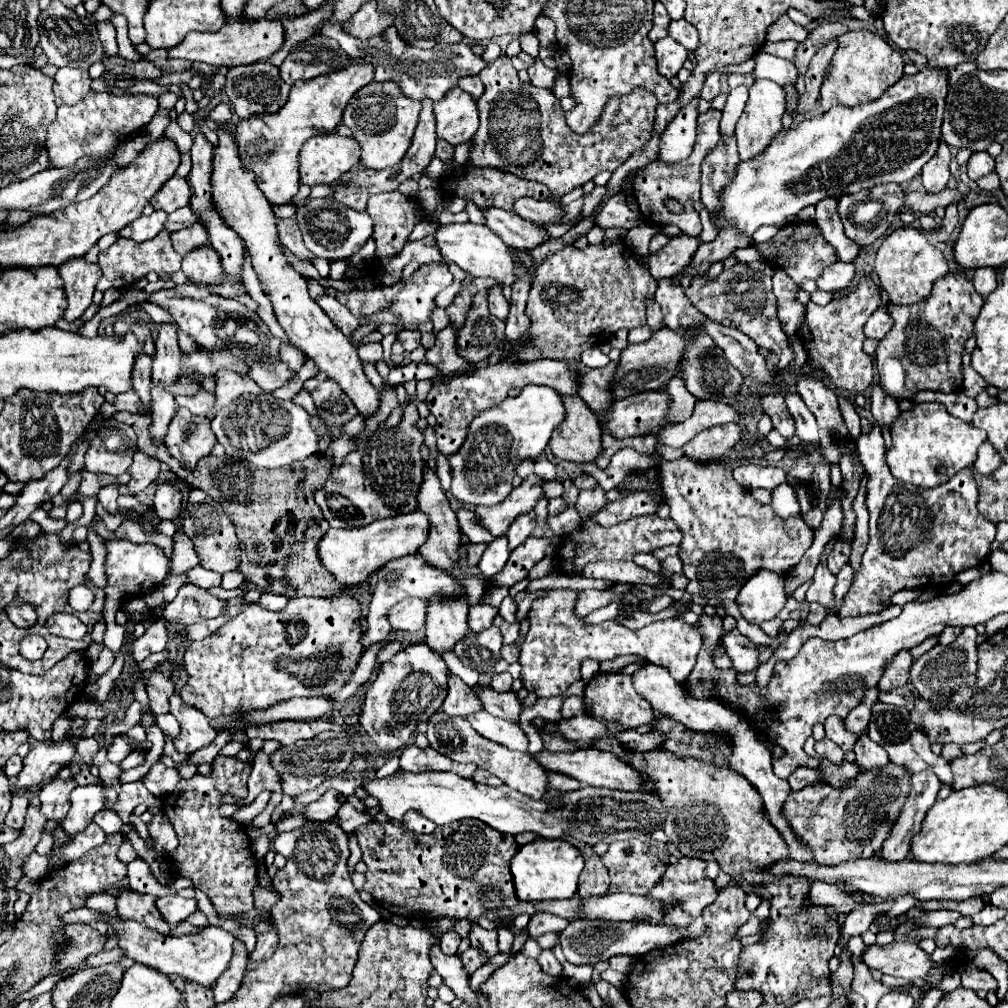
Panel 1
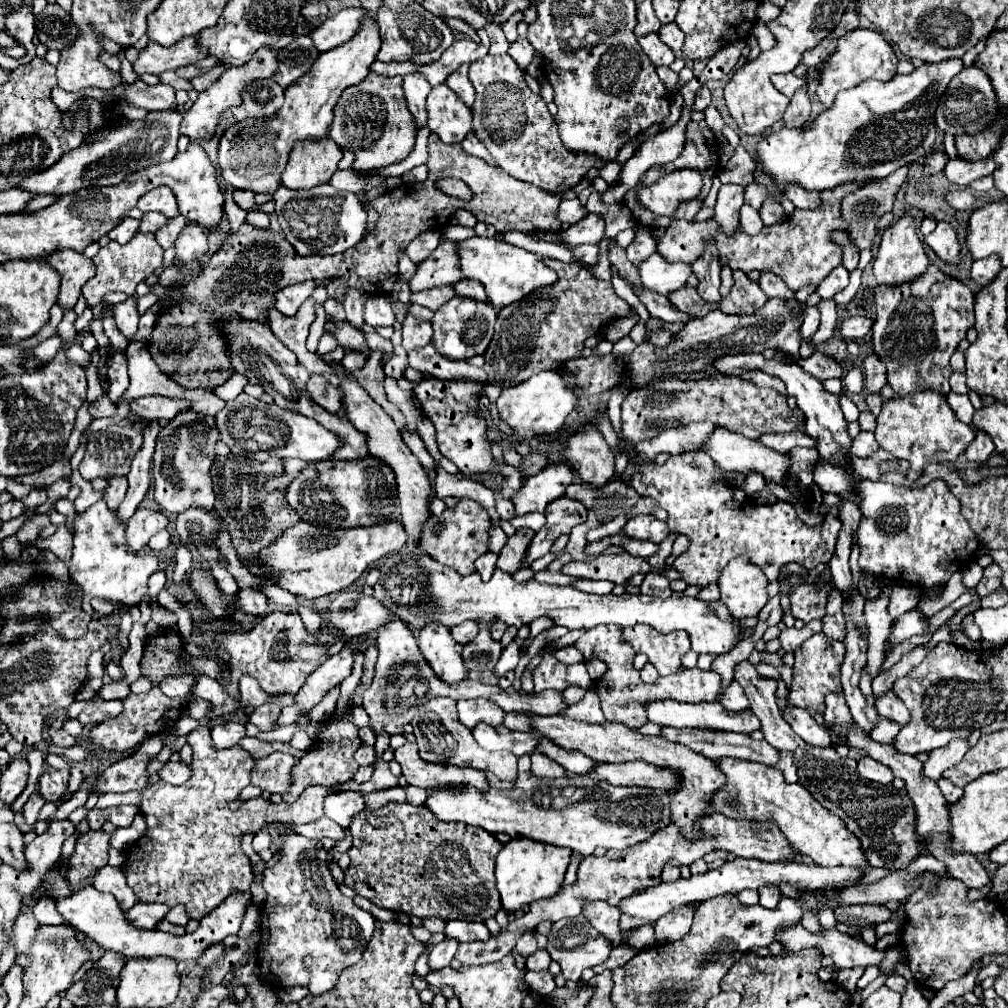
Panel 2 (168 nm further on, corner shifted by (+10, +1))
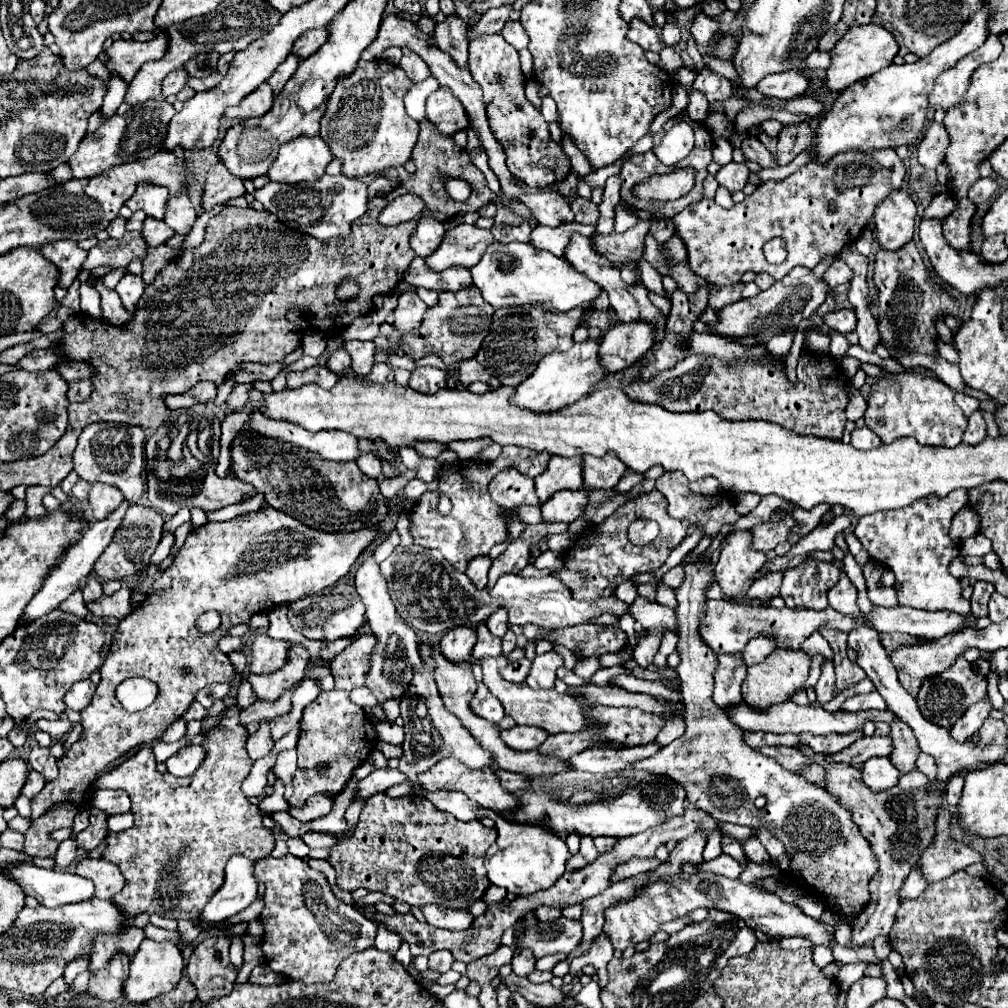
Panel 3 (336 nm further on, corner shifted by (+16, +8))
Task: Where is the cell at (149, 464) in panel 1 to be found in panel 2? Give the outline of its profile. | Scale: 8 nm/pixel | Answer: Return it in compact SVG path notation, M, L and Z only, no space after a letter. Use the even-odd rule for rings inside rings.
M112 477L112 479L108 479L106 489L102 489L104 501L106 501L106 505L108 505L112 511L114 511L114 509L122 503L122 499L126 497L126 487L128 487L126 477Z

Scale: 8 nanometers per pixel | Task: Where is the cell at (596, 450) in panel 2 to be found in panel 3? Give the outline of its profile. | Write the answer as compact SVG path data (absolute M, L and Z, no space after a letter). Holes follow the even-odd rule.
M606 452L606 456L584 456L582 458L582 478L584 488L612 488L624 474L624 464L620 464L620 458L614 456L614 452Z

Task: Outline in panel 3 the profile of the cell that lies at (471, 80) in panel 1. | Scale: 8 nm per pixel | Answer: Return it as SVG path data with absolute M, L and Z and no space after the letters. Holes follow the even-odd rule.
M448 16L444 22L436 24L436 46L452 56L458 68L466 68L468 60L468 40L464 36L466 24L458 16Z

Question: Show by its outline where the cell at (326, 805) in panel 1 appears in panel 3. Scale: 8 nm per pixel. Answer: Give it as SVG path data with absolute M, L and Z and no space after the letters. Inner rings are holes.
M390 768L374 770L368 778L358 780L358 790L356 790L352 802L366 800L366 798L370 798L372 794L376 794L376 792L386 792L390 786L402 784L402 782L404 782L404 774L400 774L398 770L390 770Z

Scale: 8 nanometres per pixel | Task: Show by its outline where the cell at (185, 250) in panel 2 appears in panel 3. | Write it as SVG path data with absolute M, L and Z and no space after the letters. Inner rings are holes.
M172 196L168 200L168 212L164 222L180 236L188 236L196 220L196 210L190 204L188 196Z

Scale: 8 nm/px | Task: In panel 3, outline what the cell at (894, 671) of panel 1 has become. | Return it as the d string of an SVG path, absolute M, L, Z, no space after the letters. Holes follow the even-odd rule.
M898 716L890 724L890 736L894 740L894 752L890 756L892 764L900 770L900 774L908 774L916 768L916 758L920 754L920 748L916 744L914 732L904 724Z

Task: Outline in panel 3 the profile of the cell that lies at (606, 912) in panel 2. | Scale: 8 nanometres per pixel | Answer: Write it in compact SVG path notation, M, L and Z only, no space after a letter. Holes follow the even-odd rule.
M602 932L594 942L592 942L592 948L588 954L580 956L580 958L572 958L570 960L570 974L574 976L582 966L586 964L592 964L598 972L598 984L600 986L606 986L608 982L608 974L606 974L606 964L612 960L612 954L614 954L614 948L612 948L612 942L608 938L606 932Z

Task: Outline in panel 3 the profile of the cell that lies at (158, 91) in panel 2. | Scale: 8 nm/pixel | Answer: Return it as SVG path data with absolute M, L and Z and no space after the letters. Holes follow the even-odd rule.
M184 68L170 72L170 74L162 80L162 96L168 98L168 96L172 96L172 94L178 94L178 92L186 86L186 78L188 78L188 74L184 72Z

